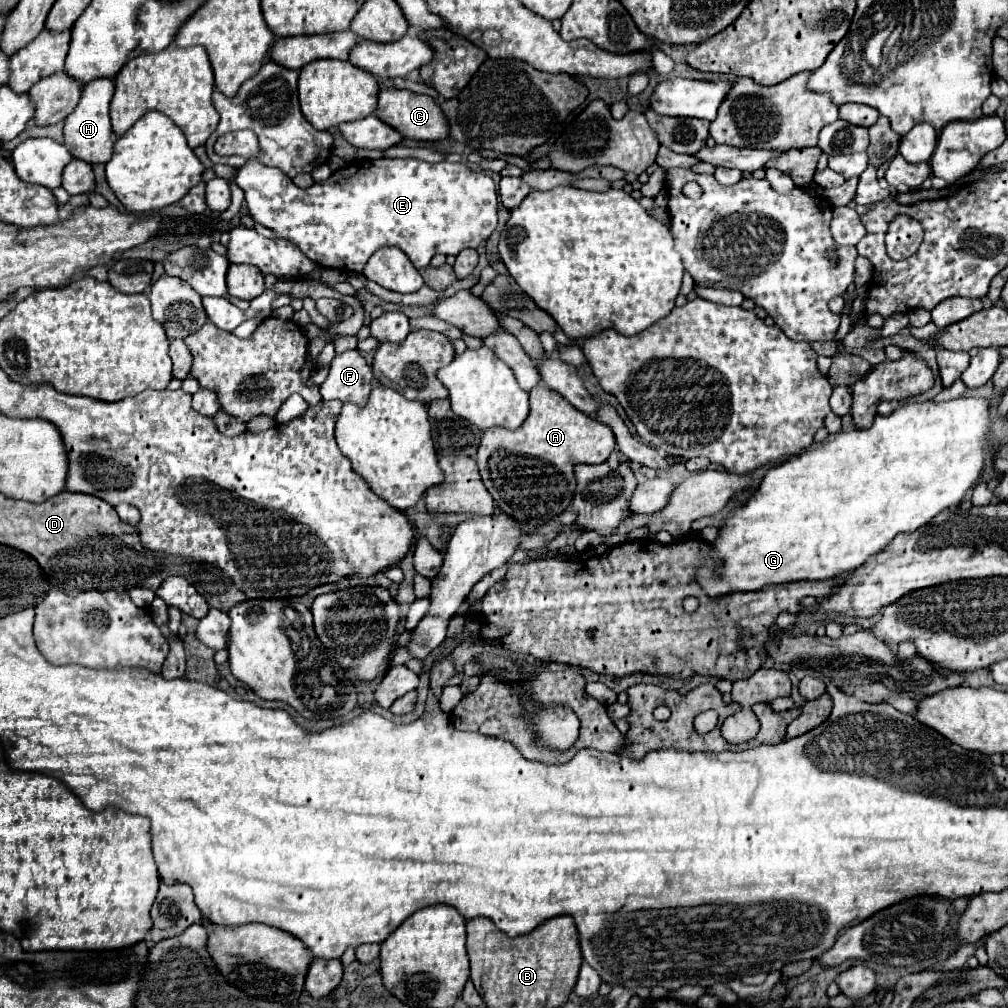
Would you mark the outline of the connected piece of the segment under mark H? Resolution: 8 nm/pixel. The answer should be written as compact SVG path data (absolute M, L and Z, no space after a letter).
M95 78L87 82L81 90L81 100L77 108L65 118L65 146L67 150L89 164L107 162L111 158L113 150L113 130L111 130L111 118L109 118L109 102L113 98L115 84L109 78Z

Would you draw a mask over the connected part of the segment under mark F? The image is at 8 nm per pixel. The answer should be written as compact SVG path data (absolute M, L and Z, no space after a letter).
M349 350L337 354L329 364L329 374L325 382L319 386L323 400L341 400L355 402L357 406L365 406L371 392L373 372L359 350Z

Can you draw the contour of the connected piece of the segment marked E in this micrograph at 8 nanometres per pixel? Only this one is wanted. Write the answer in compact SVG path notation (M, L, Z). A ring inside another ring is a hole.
M239 130L221 136L215 144L215 152L247 158L247 162L237 170L235 182L245 192L245 202L253 220L275 230L279 238L293 242L309 260L323 268L359 274L373 252L383 246L397 246L407 254L413 266L421 270L429 266L435 254L457 256L463 248L477 248L497 226L497 192L493 178L483 170L471 170L463 162L429 164L413 158L355 160L347 168L333 172L323 184L313 184L311 188L303 190L297 188L287 174L265 166L259 160L259 142L251 130Z

